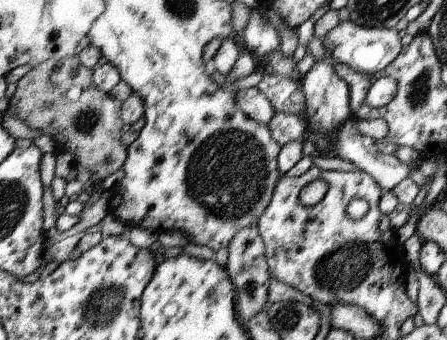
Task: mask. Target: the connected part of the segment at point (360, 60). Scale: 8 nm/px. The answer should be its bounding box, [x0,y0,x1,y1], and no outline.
[321,22,403,75]

